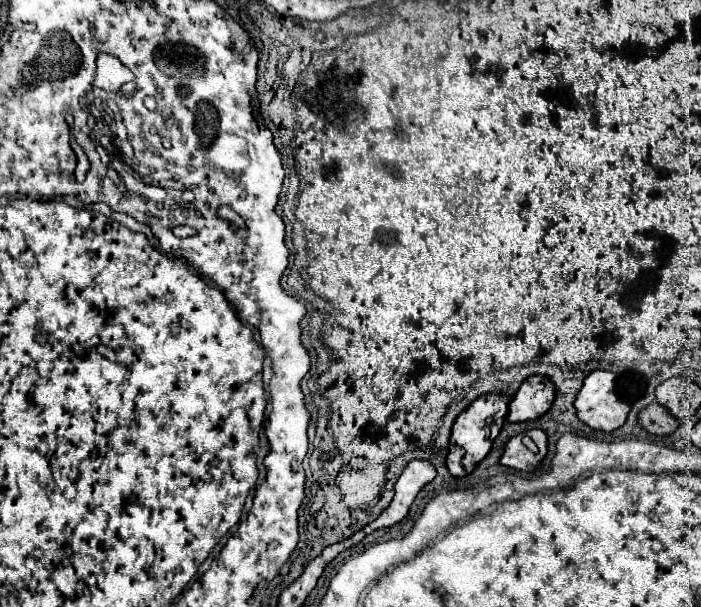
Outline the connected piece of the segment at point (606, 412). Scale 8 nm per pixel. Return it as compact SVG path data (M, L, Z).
M590 372L574 402L578 418L594 430L616 430L626 422L626 416L630 412L630 406L616 396L614 378L614 372Z

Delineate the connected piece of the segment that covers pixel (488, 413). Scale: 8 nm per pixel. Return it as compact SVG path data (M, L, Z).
M484 394L480 398L476 398L454 422L452 426L452 436L450 436L450 446L448 446L448 470L452 472L452 476L466 476L474 470L474 466L486 458L486 454L492 448L494 438L500 434L502 424L506 420L508 414L508 404L510 404L510 396L504 394Z

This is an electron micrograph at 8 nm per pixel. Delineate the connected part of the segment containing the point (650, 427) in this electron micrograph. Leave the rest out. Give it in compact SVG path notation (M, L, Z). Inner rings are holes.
M652 402L644 410L640 410L638 422L644 430L648 430L650 434L656 434L656 436L672 434L678 428L678 420L666 408L662 408L658 402Z

